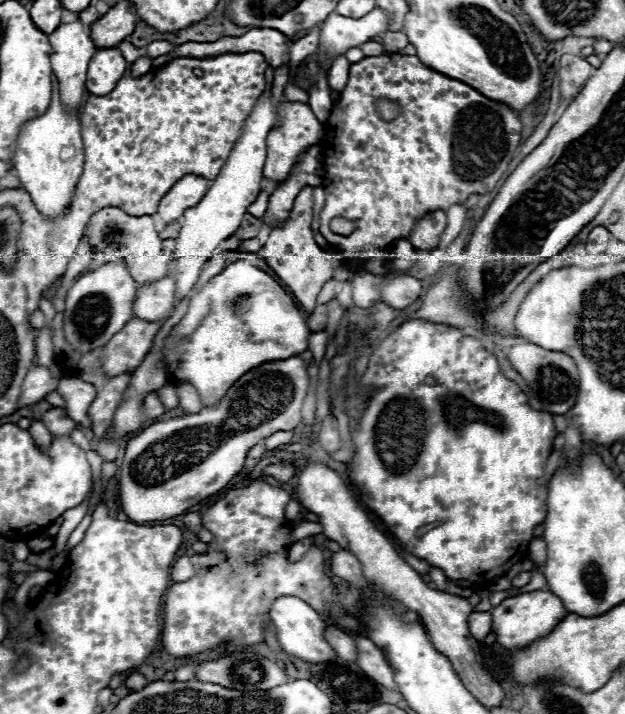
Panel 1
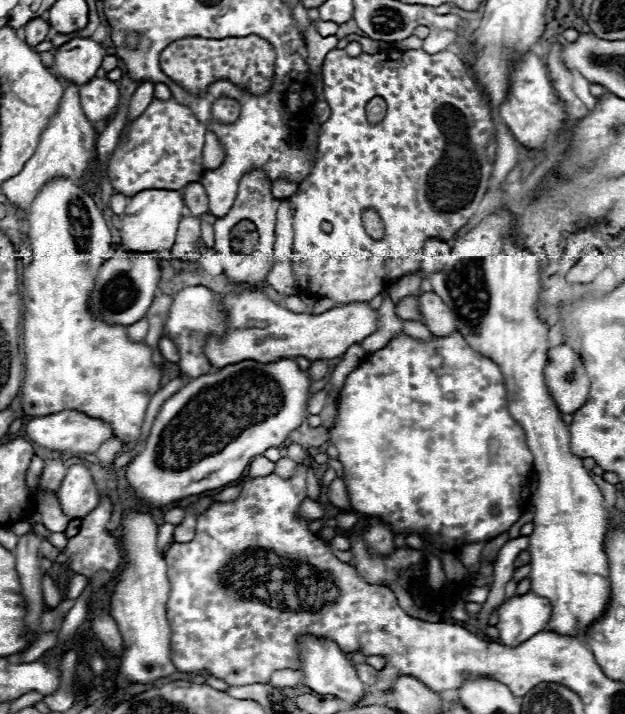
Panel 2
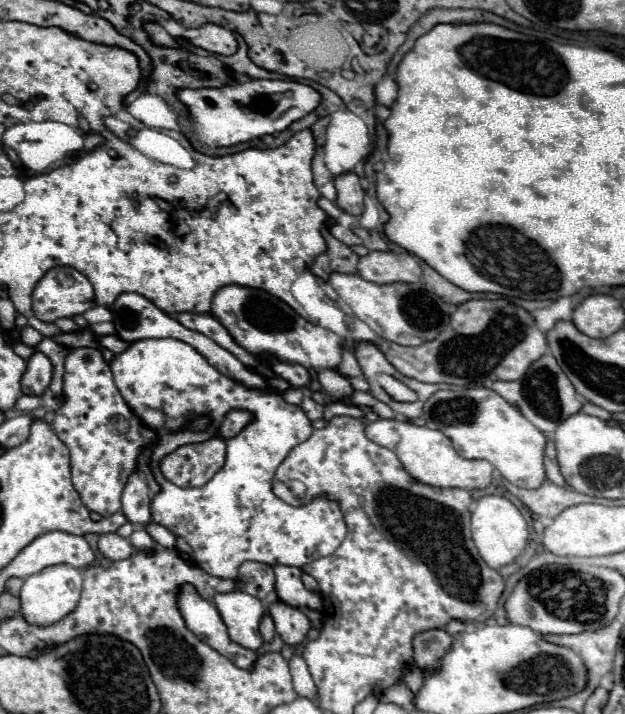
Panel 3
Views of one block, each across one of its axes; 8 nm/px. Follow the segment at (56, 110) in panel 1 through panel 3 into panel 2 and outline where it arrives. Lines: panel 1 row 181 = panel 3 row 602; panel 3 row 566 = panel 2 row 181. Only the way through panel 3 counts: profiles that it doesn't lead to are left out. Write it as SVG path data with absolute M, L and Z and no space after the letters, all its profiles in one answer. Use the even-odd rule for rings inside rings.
M68 178L48 180L34 196L28 214L28 240L34 260L24 268L24 332L21 348L26 368L22 386L22 408L28 416L46 416L60 410L80 410L100 418L114 430L124 444L140 438L144 414L150 398L160 390L160 368L152 364L152 350L144 342L130 342L124 326L110 326L88 312L88 296L94 288L96 272L106 258L114 254L112 236L94 198Z

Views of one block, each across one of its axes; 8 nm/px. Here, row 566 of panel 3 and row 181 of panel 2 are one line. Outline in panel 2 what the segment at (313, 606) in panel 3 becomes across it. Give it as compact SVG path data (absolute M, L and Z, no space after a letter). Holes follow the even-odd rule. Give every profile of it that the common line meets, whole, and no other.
M280 178L280 180L276 180L272 184L272 194L276 198L288 198L288 196L292 196L292 192L296 192L296 188L298 188L296 182L286 180L286 178Z

